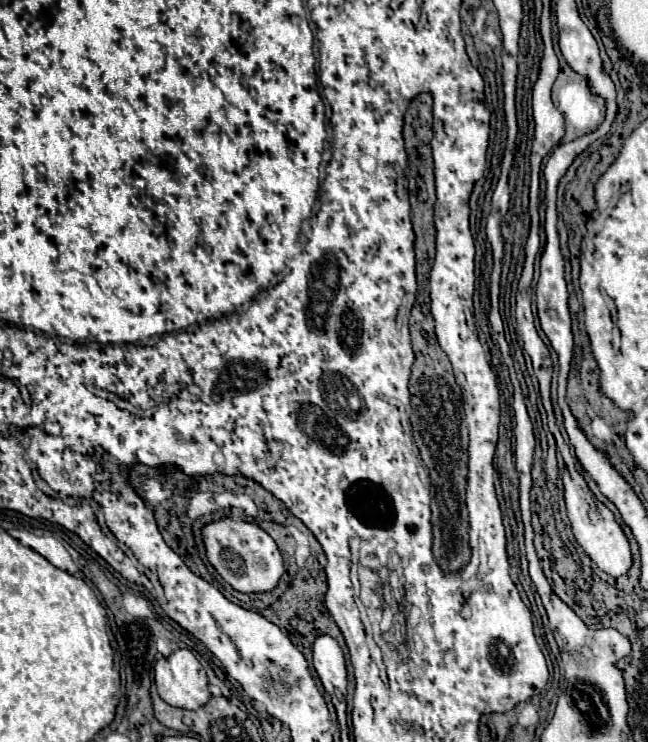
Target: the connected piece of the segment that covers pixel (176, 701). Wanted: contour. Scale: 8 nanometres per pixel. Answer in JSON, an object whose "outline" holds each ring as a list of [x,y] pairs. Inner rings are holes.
{"outline":[[[179,648],[155,664],[155,684],[159,696],[177,708],[197,710],[211,698],[205,668],[187,648]]]}

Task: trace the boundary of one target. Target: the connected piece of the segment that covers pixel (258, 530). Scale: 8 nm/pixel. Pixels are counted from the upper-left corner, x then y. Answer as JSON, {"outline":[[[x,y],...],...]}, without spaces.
{"outline":[[[221,518],[205,524],[201,536],[211,566],[227,584],[231,584],[239,592],[269,592],[285,572],[283,556],[275,540],[257,522]]]}

